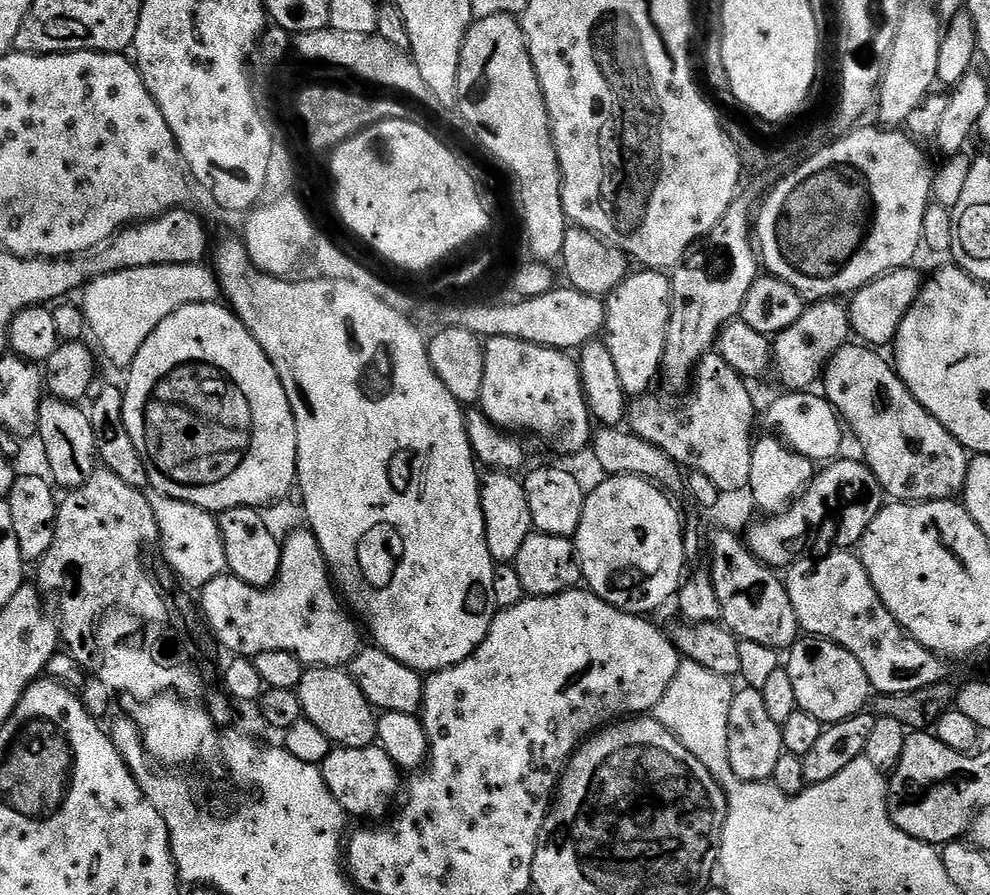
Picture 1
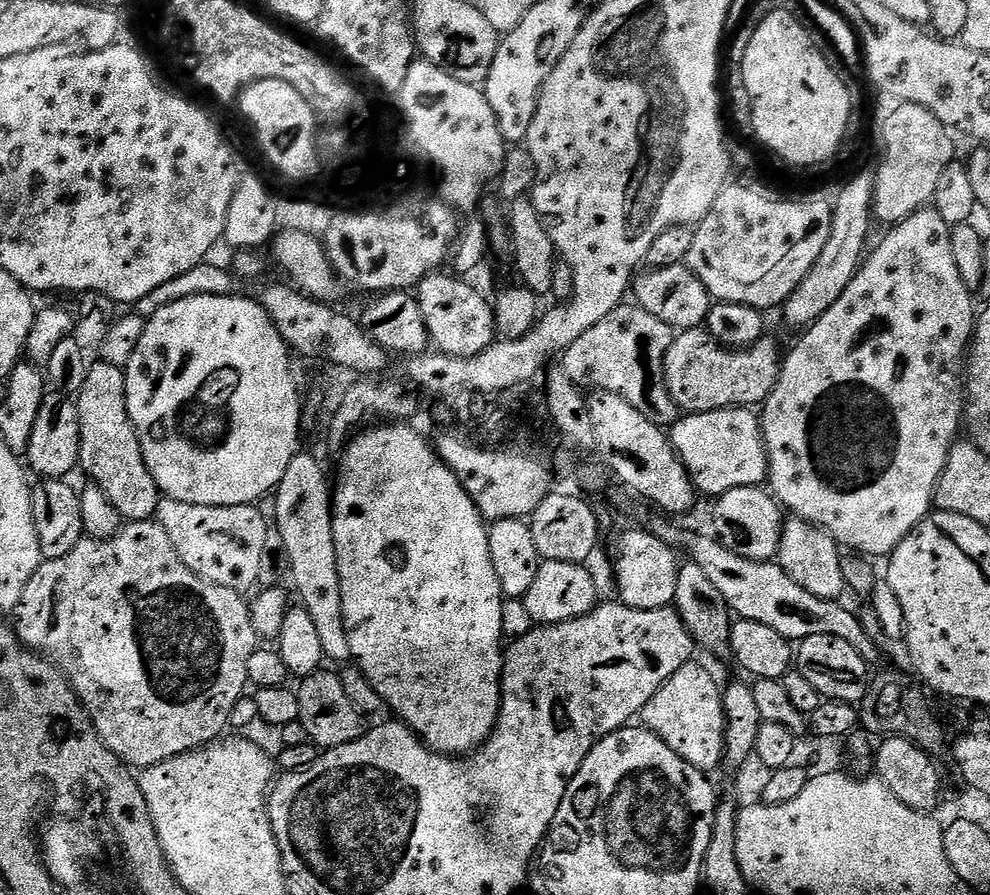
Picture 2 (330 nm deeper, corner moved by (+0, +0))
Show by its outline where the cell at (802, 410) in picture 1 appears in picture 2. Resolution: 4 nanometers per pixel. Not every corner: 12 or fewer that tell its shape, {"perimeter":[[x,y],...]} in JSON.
{"perimeter":[[752,408],[693,412],[670,443],[697,493],[768,479]]}

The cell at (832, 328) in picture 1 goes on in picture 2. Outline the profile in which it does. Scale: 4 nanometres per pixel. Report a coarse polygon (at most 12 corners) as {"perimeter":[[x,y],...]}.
{"perimeter":[[703,327],[666,350],[684,414],[752,408],[780,380],[771,338],[733,350]]}

